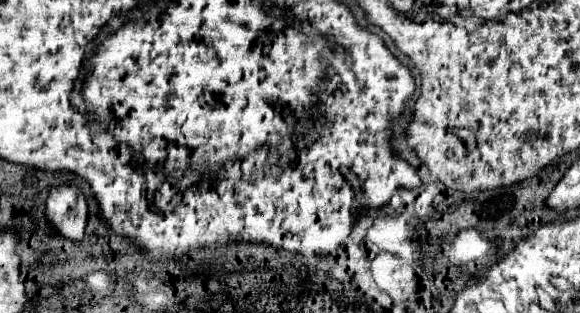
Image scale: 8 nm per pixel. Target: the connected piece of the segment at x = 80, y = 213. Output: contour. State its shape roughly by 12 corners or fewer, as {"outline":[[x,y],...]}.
{"outline":[[73,182],[53,188],[45,216],[61,236],[81,242],[87,200]]}

